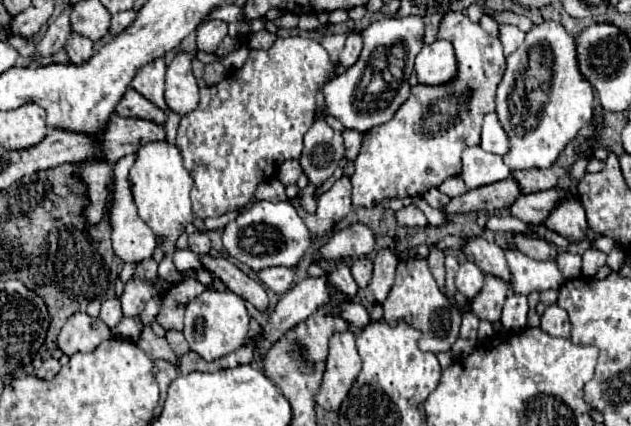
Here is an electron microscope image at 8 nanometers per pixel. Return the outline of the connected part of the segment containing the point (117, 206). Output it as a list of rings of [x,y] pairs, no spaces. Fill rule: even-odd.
[[[136,154],[124,156],[114,164],[114,202],[112,202],[112,212],[110,212],[110,222],[112,222],[112,244],[116,256],[120,256],[124,262],[142,262],[144,258],[150,258],[154,248],[156,248],[156,238],[154,232],[138,218],[130,184],[128,184],[128,172],[136,160]]]

